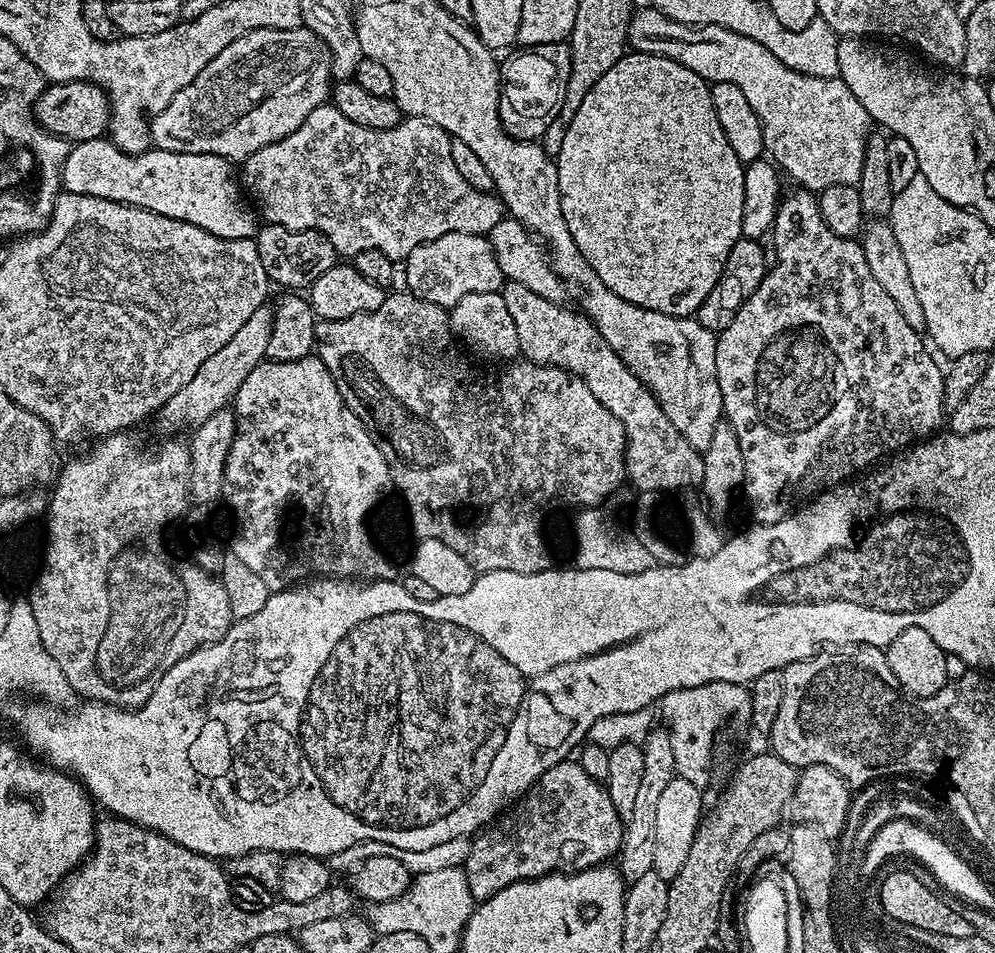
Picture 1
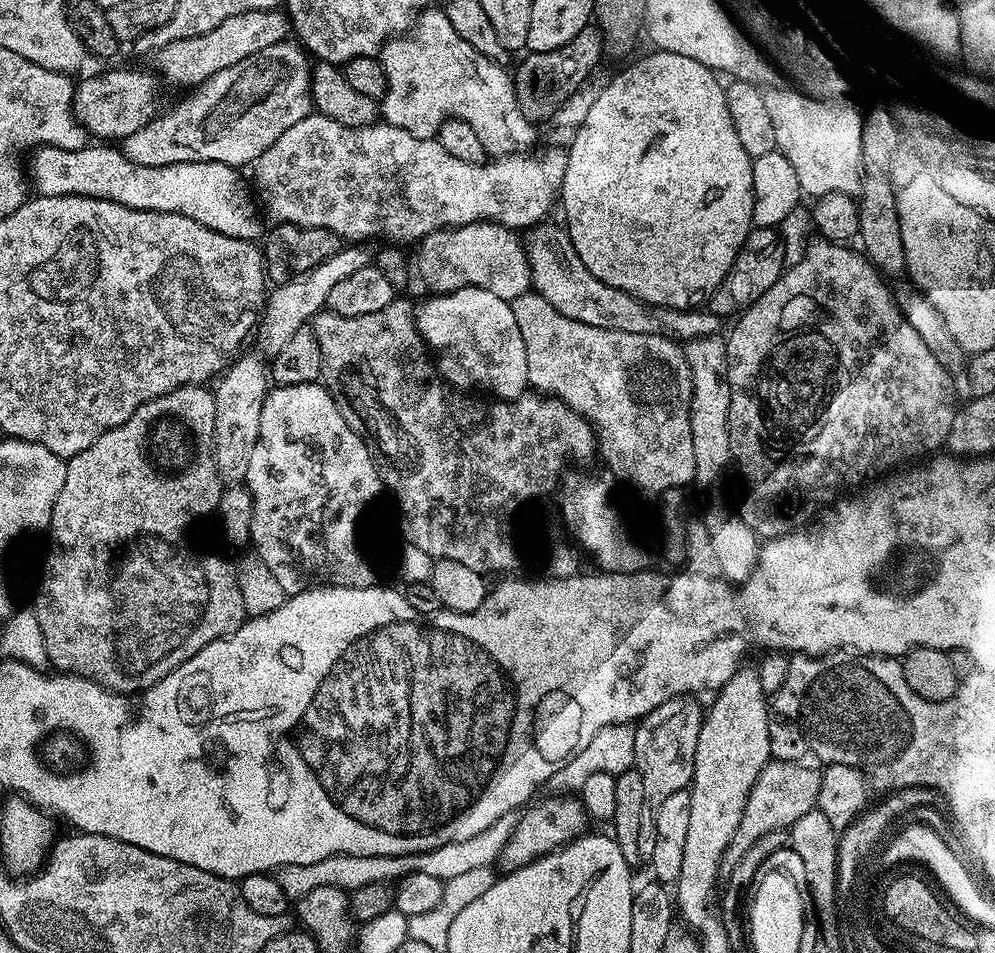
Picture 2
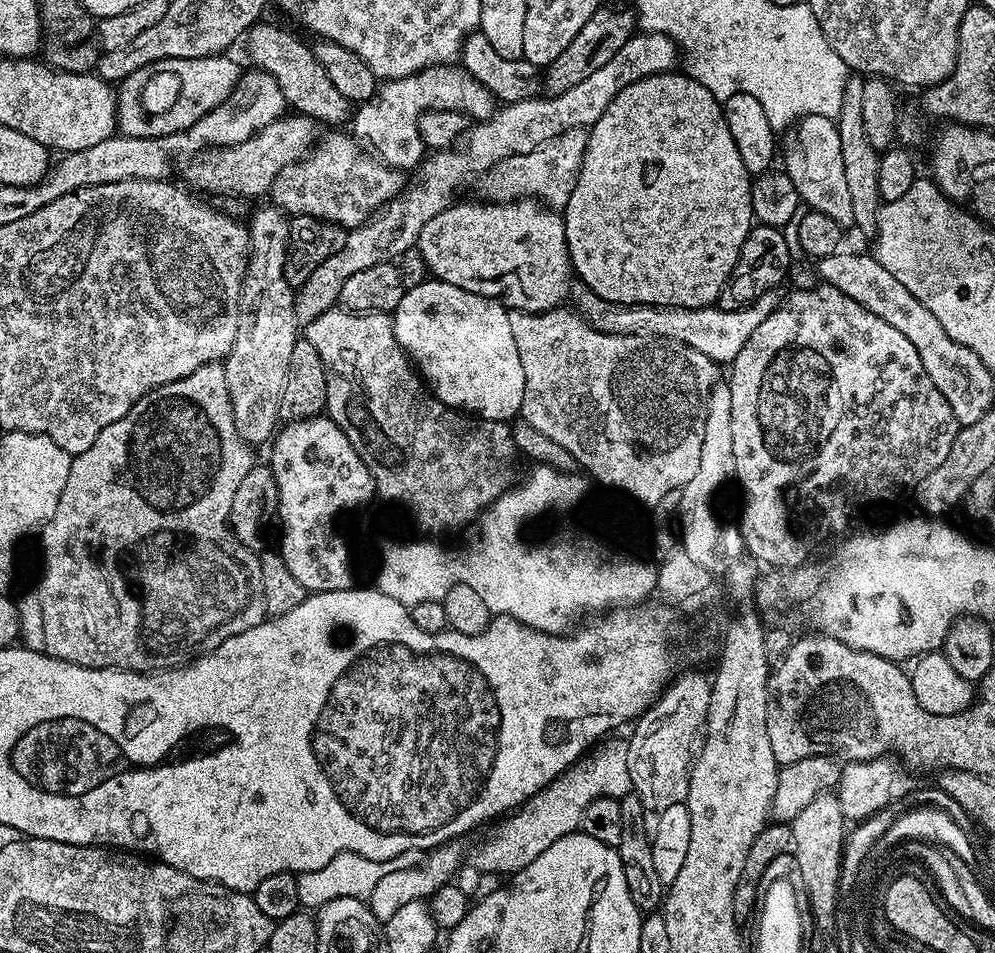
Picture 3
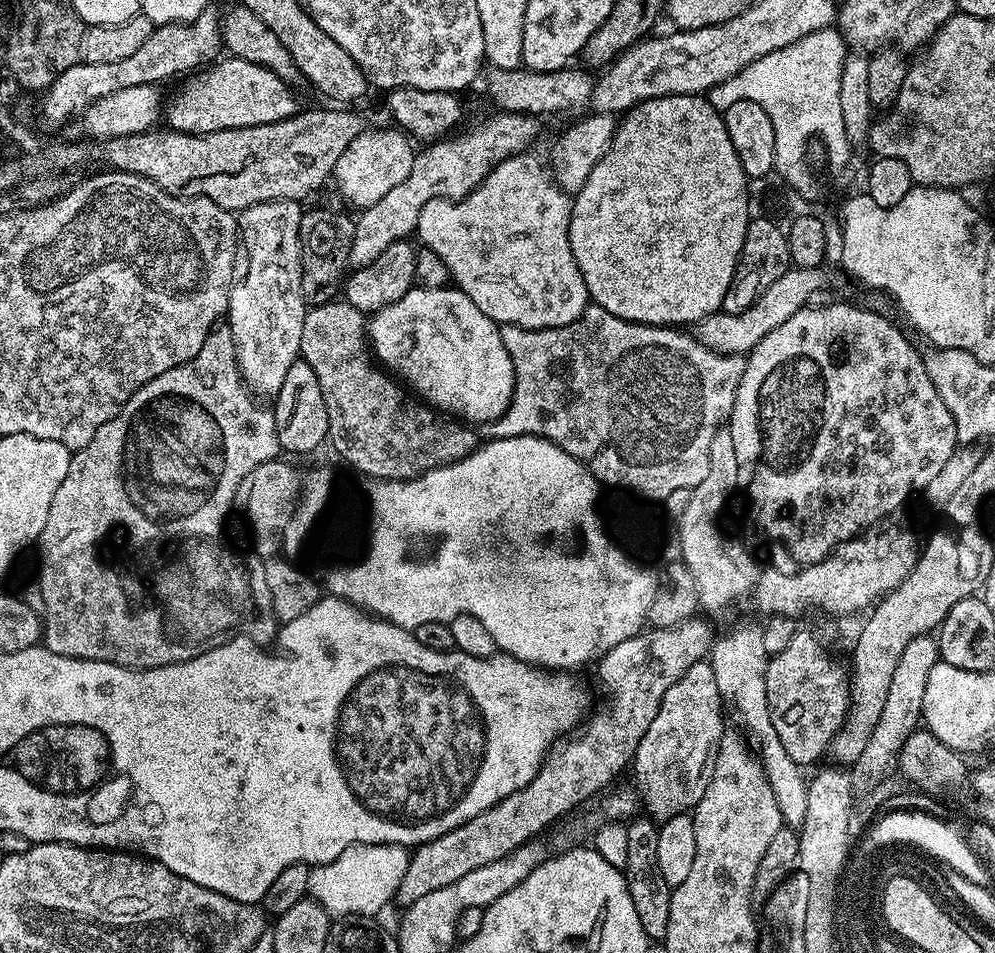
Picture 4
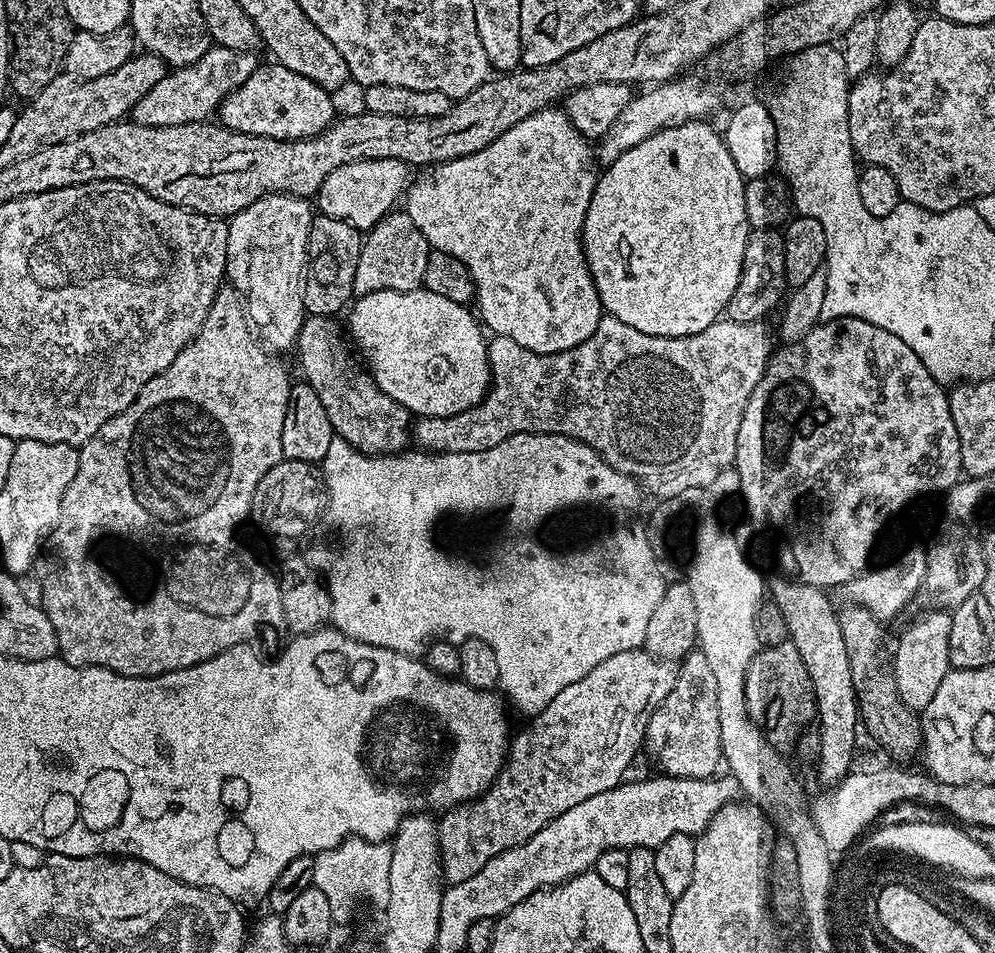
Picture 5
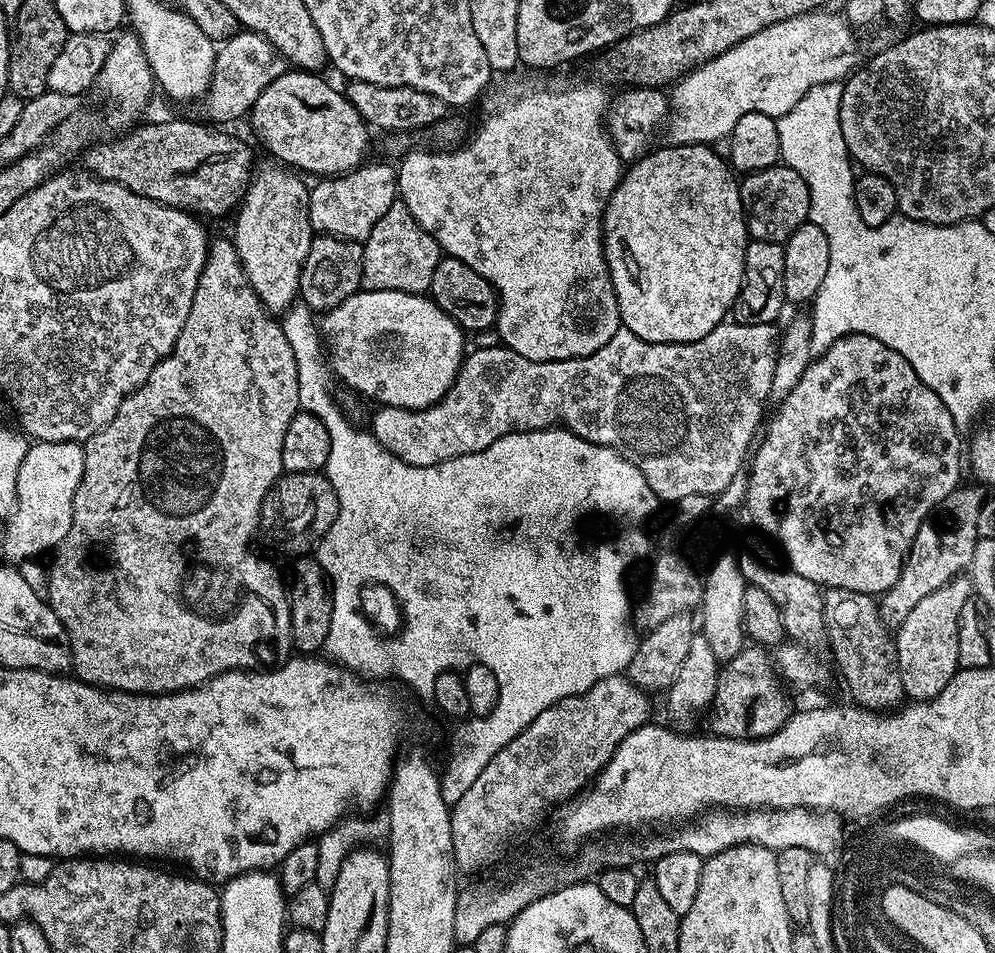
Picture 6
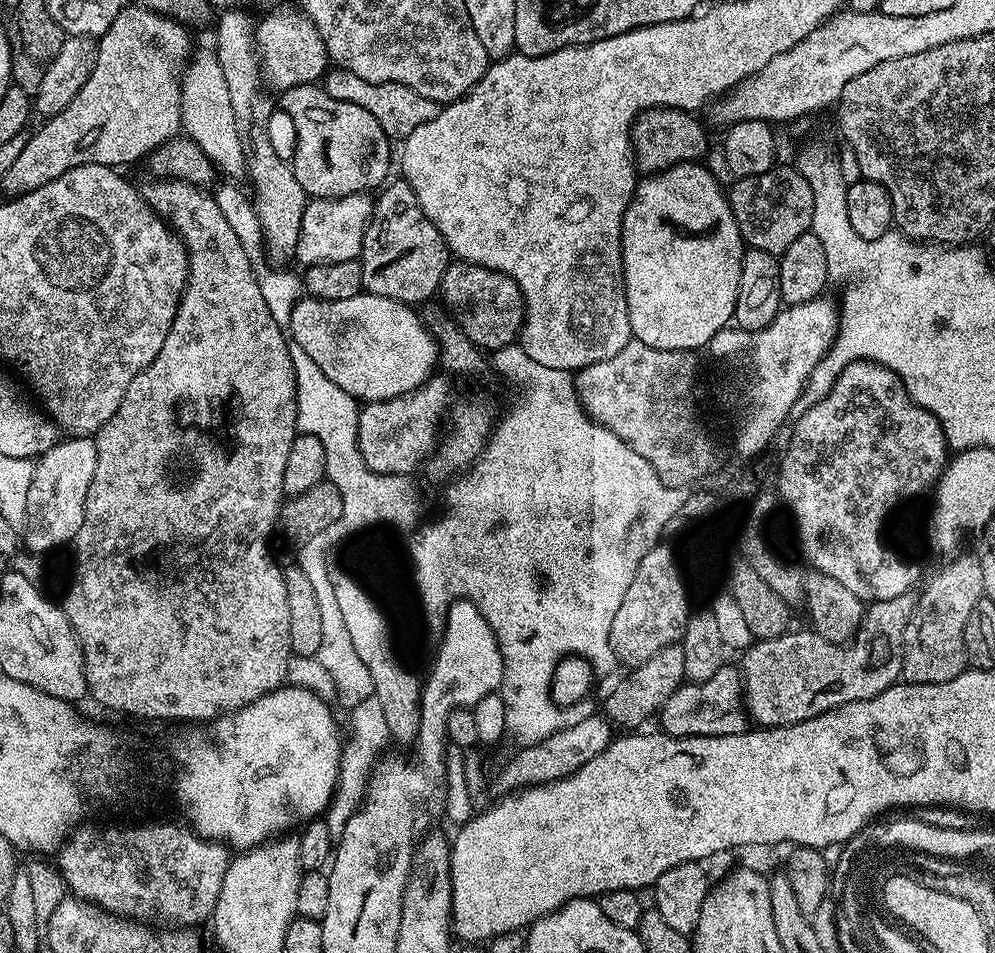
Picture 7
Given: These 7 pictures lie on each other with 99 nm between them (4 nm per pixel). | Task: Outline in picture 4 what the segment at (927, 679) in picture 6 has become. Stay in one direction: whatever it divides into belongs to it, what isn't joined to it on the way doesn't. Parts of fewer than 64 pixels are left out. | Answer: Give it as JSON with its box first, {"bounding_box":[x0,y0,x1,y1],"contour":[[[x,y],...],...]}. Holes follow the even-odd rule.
{"bounding_box":[850,635,940,789],"contour":[[[935,635],[919,636],[914,638],[914,642],[906,642],[906,650],[902,650],[902,658],[898,658],[898,667],[894,669],[894,678],[890,678],[890,694],[886,694],[882,718],[878,718],[878,726],[874,726],[870,742],[866,742],[866,750],[862,750],[858,762],[850,766],[852,782],[857,789],[874,788],[885,783],[889,779],[888,775],[893,775],[902,742],[906,742],[906,738],[910,738],[910,734],[921,727],[926,678],[930,678],[930,670],[934,670],[939,660],[940,646]]]}

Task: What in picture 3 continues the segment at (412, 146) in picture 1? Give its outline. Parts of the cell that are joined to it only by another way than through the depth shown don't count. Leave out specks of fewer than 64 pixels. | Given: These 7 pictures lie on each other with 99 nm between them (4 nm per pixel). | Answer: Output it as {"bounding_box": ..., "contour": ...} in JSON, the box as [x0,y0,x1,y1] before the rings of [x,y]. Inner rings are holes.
{"bounding_box":[270,129,588,230],"contour":[[[585,129],[566,130],[558,134],[558,138],[550,138],[550,142],[538,150],[530,150],[530,154],[518,154],[495,164],[482,177],[484,188],[492,195],[489,197],[500,202],[531,198],[542,202],[546,208],[562,210],[566,202],[570,202],[570,194],[574,194],[587,141],[588,133]],[[333,132],[336,133],[325,140],[323,137],[303,160],[280,174],[272,184],[270,199],[289,217],[313,216],[351,230],[367,224],[389,200],[399,196],[406,180],[375,155],[367,156],[351,135]]]}

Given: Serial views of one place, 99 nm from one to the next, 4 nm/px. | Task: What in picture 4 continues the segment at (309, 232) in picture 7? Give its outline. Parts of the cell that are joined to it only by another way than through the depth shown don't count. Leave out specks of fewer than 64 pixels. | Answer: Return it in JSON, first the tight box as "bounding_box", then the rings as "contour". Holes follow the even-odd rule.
{"bounding_box":[334,126,416,210],"contour":[[[392,126],[387,127],[376,128],[373,132],[372,129],[366,130],[362,134],[358,134],[358,138],[354,138],[354,142],[350,142],[350,146],[346,146],[346,150],[342,150],[342,158],[338,158],[336,163],[334,184],[336,180],[341,194],[356,207],[356,210],[374,206],[374,202],[381,200],[388,191],[394,190],[394,186],[399,186],[410,174],[410,166],[414,166],[416,152],[414,147],[412,148],[413,141],[403,131]]]}

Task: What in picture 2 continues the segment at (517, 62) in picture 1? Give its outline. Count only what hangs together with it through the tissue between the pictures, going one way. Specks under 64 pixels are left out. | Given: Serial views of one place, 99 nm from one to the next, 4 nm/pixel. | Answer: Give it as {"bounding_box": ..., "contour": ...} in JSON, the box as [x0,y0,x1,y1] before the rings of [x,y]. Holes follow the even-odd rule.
{"bounding_box":[514,29,601,121],"contour":[[[584,29],[566,46],[558,46],[549,52],[533,52],[525,55],[525,60],[514,72],[516,101],[525,119],[551,121],[556,112],[585,83],[588,72],[592,71],[600,60],[601,39],[591,29]]]}

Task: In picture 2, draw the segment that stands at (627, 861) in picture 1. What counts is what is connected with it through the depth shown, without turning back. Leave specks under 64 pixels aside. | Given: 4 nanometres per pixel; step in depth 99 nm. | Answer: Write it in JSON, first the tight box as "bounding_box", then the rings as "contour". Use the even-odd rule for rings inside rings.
{"bounding_box":[634,695,702,858],"contour":[[[691,695],[676,696],[662,702],[650,714],[646,714],[635,725],[634,765],[635,771],[642,774],[642,786],[646,789],[646,806],[642,806],[642,826],[638,829],[638,854],[650,858],[658,838],[656,808],[672,792],[685,791],[691,785],[694,774],[694,754],[698,750],[698,734],[702,719],[702,704]]]}

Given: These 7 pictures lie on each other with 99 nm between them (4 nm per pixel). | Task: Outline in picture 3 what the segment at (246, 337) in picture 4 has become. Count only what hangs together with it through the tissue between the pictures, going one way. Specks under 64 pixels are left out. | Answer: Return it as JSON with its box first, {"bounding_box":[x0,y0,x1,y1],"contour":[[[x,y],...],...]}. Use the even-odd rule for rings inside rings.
{"bounding_box":[222,207,298,446],"contour":[[[267,207],[260,209],[248,222],[249,255],[238,333],[234,346],[222,362],[235,428],[250,446],[266,444],[277,429],[288,361],[298,339],[295,293],[285,280],[289,219],[279,208]]]}

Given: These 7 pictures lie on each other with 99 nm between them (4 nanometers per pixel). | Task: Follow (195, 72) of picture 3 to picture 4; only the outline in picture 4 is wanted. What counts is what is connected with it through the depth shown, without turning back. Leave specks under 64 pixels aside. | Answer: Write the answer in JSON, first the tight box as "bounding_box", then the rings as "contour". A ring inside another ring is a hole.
{"bounding_box":[166,55,298,134],"contour":[[[229,55],[228,60],[220,58],[211,66],[189,75],[188,80],[176,92],[176,97],[166,104],[167,127],[174,132],[206,134],[231,128],[249,128],[282,122],[295,116],[298,111],[293,85],[278,74]]]}

